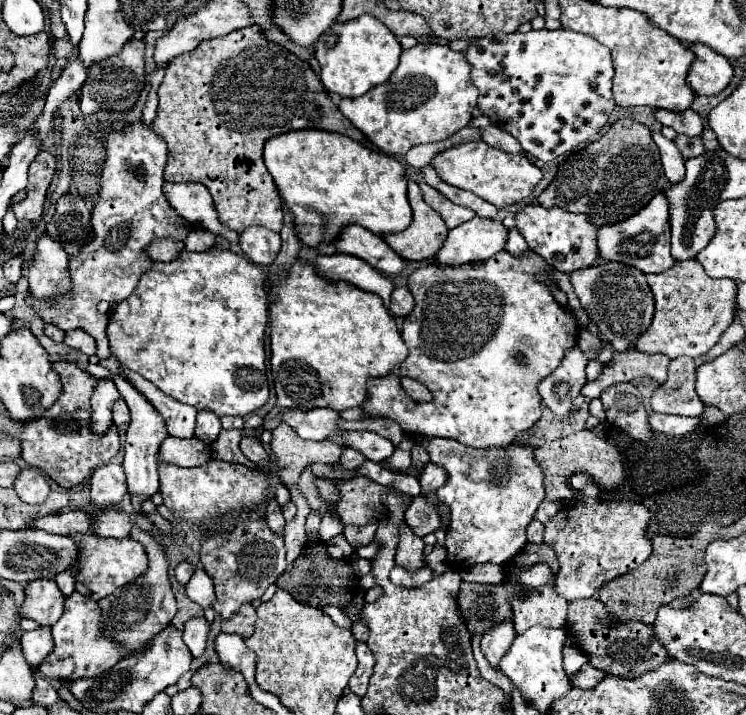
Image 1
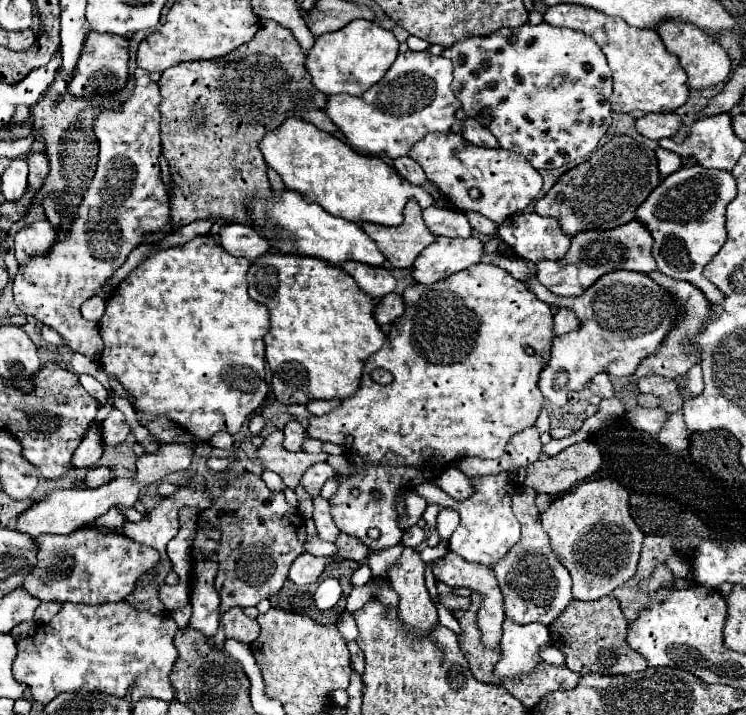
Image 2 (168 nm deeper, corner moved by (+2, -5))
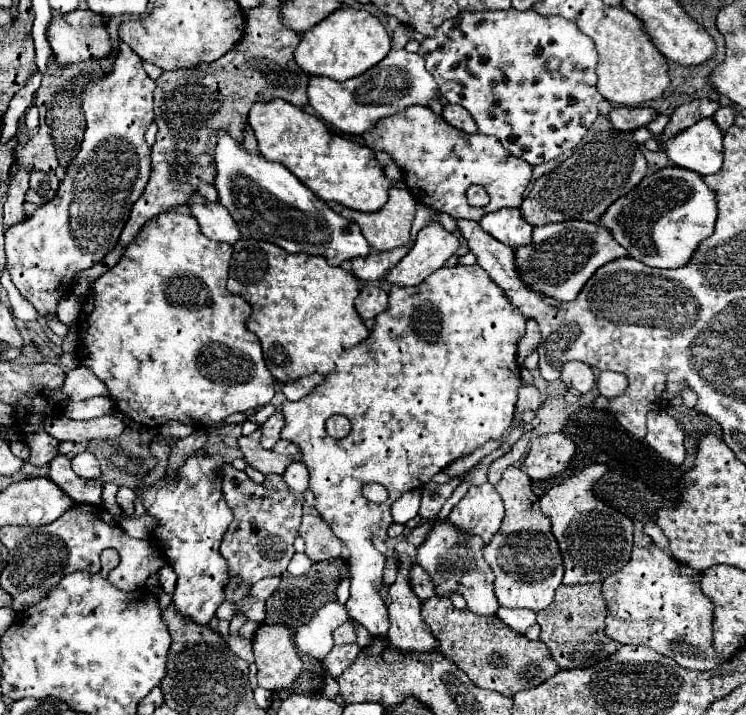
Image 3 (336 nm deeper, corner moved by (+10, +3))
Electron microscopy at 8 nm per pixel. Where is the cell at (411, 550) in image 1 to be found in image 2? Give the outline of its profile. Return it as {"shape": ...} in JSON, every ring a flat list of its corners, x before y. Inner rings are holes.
{"shape":[[404,547,400,559,388,569,388,579,400,595,400,619,408,631,424,635,438,621,438,611,424,583,424,561,418,551]]}

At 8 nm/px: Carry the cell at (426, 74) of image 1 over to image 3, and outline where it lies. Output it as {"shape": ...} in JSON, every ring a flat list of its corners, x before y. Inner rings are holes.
{"shape":[[392,49,378,65,370,67,360,77,348,81,334,81,322,75,312,75,308,83,308,103,310,107,334,129,348,135,362,135,378,119,398,113,408,105,428,105,430,99,438,99,440,91,436,81,424,67,424,59,418,53,408,53,404,49]]}

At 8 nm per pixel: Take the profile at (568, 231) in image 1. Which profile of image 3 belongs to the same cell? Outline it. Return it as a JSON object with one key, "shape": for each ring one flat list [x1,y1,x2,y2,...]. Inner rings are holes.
{"shape":[[500,209,496,213,484,215,480,219,480,227,508,247,532,243,532,225,522,219,518,209]]}

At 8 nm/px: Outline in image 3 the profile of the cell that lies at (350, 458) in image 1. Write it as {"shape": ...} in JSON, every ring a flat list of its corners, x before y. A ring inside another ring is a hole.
{"shape":[[294,461,286,471,284,471,284,481,288,485,288,489,292,489,294,493,304,493,308,489,308,469,304,463]]}

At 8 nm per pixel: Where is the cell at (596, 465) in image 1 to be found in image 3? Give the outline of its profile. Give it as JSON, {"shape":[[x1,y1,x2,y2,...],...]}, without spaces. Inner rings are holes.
{"shape":[[546,433,532,439,532,447,520,469,534,481,550,479,564,471,576,453,574,443,564,433]]}

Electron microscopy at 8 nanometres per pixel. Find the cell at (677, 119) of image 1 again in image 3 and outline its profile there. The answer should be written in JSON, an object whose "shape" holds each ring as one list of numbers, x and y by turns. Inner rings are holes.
{"shape":[[614,107,608,113,608,121,616,131,634,131,648,125,656,115,650,107]]}

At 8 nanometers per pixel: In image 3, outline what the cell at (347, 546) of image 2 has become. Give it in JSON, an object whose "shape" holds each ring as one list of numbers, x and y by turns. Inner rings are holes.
{"shape":[[306,513,302,517,302,525,300,525,298,535,304,539,306,555,312,561,328,561,328,559,340,557,342,543,340,543,340,539,336,539,332,529,328,527,328,523,320,515]]}

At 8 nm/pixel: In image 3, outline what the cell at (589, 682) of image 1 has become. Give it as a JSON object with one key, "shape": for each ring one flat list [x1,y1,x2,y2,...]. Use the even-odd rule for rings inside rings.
{"shape":[[432,597,422,603,422,619,438,639,438,649,454,661,476,687,512,697,522,689,538,687,560,671,542,641,530,641,526,635,516,635,516,631,500,623,498,615,480,617,470,611,454,609,450,599]]}

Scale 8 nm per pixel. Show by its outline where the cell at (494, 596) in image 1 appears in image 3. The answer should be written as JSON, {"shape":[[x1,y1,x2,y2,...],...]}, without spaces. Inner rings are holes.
{"shape":[[416,563,412,565,412,571,408,573,408,579,412,583,412,591,416,593,416,597,420,597,420,601,426,601,426,599,436,595,428,573,420,565,416,565]]}

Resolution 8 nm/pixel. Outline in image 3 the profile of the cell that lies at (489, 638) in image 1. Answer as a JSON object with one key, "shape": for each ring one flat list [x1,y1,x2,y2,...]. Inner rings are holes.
{"shape":[[448,519,444,521,434,521,432,529,426,537,426,541,416,549,416,563,430,575,436,595,440,597,450,597,452,593,460,593,468,609,476,615,494,615,496,609,500,607,494,595,494,575,492,569,488,567,486,559,482,557,482,547,484,541,476,539,476,535,464,535,460,527,452,527]]}

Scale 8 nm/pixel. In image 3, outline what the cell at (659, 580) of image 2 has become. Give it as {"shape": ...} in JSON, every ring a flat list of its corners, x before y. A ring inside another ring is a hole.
{"shape":[[656,543,650,547,632,549,630,561,616,573,608,575,608,579,602,581,602,597,606,601,606,635,622,645,644,645,654,649,656,653,674,659,678,665,686,669,700,669,710,671,722,665,722,659,716,655,712,647,712,601,702,593,700,579,702,573,694,571,682,563,678,563,674,557,664,553]]}

